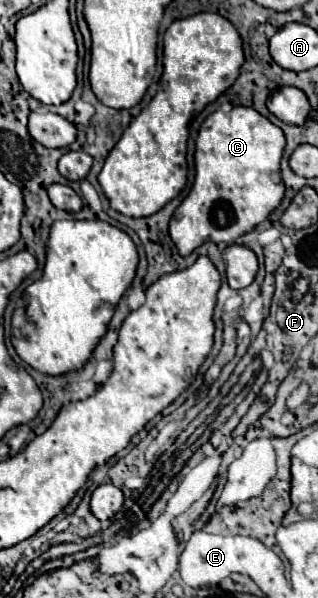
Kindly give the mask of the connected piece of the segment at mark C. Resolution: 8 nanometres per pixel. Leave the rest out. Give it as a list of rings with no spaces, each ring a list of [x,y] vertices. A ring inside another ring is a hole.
[[[235,106],[235,108],[231,108],[229,112],[221,112],[221,110],[213,112],[213,114],[203,122],[203,126],[201,126],[201,130],[199,130],[199,136],[197,136],[197,142],[195,142],[195,144],[197,144],[197,150],[195,150],[195,170],[197,170],[197,172],[195,172],[193,188],[191,188],[189,196],[181,202],[181,206],[175,210],[175,214],[171,216],[171,222],[169,222],[169,234],[171,234],[171,240],[175,242],[175,246],[177,246],[177,250],[179,250],[181,256],[189,256],[195,248],[199,248],[199,246],[205,244],[207,240],[211,240],[211,242],[227,242],[227,244],[231,244],[231,242],[237,240],[239,236],[251,232],[255,226],[259,226],[263,220],[267,220],[267,216],[281,204],[281,200],[283,200],[283,192],[285,192],[285,186],[283,186],[281,176],[279,176],[279,172],[281,172],[279,162],[281,162],[283,148],[285,148],[285,136],[283,136],[283,130],[277,128],[275,124],[271,124],[271,122],[269,122],[265,116],[261,116],[257,110],[251,110],[251,108],[247,108],[247,106]]]

